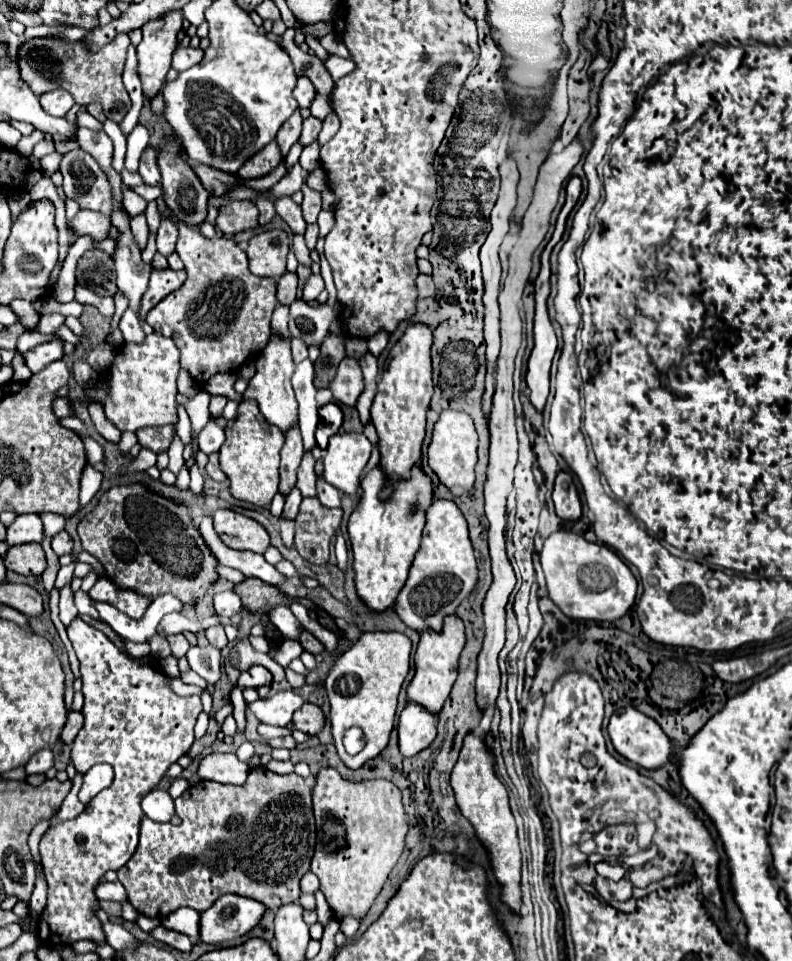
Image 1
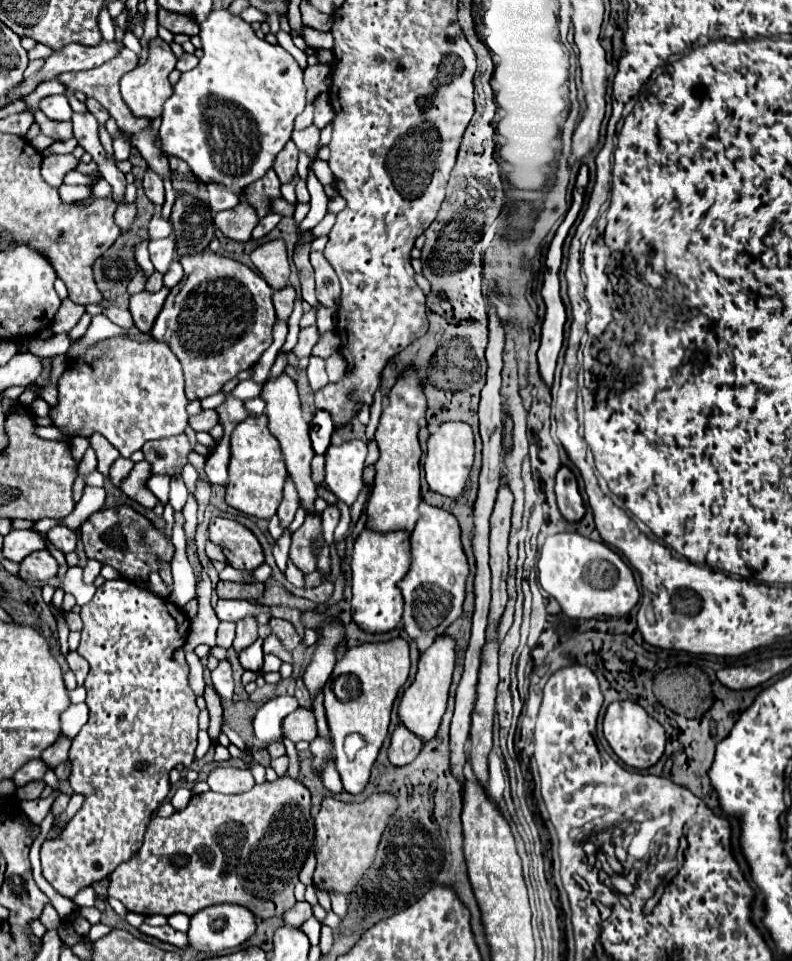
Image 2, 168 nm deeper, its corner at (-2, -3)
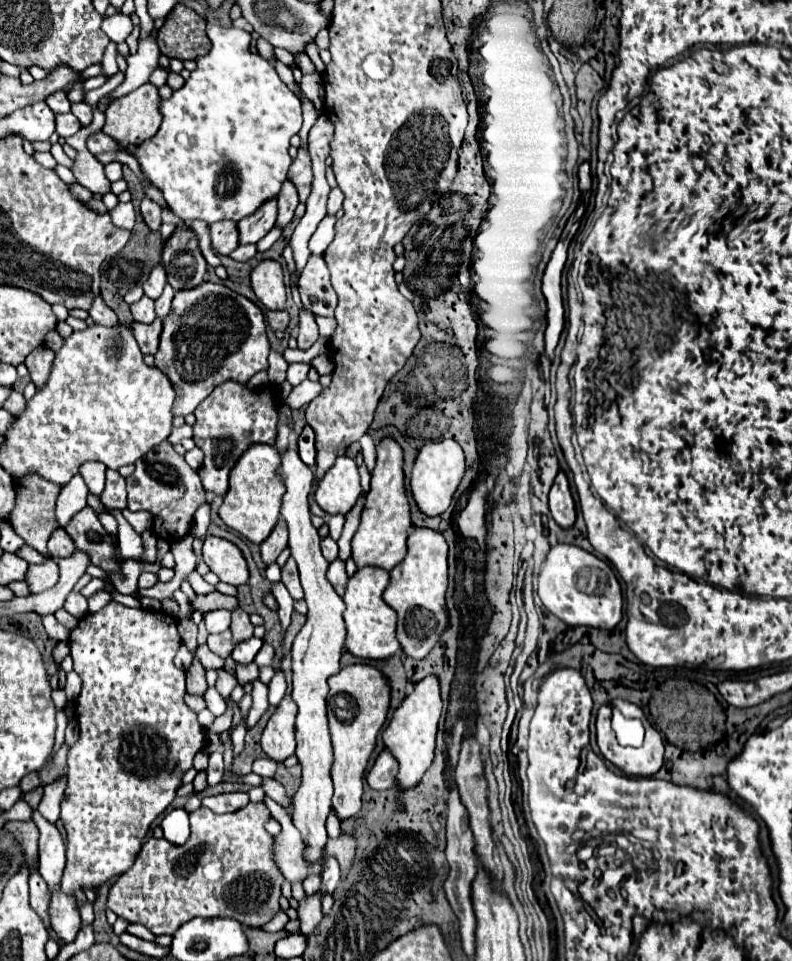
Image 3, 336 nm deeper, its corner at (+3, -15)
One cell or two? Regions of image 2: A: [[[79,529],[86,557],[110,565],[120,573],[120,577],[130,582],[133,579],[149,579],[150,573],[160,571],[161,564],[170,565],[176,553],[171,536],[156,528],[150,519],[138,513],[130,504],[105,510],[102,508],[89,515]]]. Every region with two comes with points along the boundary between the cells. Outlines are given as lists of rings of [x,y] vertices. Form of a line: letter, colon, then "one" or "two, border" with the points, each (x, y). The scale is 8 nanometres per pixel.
A: one

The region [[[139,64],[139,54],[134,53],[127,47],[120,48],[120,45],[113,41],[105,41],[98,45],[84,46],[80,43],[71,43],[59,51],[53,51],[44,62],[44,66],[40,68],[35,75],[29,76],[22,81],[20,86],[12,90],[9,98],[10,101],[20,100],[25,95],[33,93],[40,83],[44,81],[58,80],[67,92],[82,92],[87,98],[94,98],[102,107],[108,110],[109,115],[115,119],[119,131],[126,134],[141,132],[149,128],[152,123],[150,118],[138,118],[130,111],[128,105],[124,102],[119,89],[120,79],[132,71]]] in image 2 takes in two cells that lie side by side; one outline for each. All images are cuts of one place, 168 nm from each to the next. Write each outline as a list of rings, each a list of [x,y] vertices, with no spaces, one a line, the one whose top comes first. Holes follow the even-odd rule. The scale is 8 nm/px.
[[[102,39],[98,45],[84,46],[80,43],[71,43],[59,51],[53,51],[35,75],[25,78],[20,86],[12,90],[10,101],[22,99],[25,95],[33,93],[40,83],[52,81],[65,72],[85,71],[103,65],[120,50],[120,45],[115,40]]]
[[[123,47],[115,57],[106,61],[103,65],[85,71],[65,72],[58,75],[55,79],[66,87],[67,92],[76,93],[81,91],[87,98],[96,99],[102,107],[105,107],[108,110],[109,115],[115,119],[119,131],[124,131],[126,134],[131,135],[135,132],[144,131],[149,128],[152,123],[150,118],[138,118],[138,116],[134,115],[120,94],[120,79],[128,73],[128,71],[135,69],[138,64],[139,54],[134,53],[131,49],[127,49],[127,47]]]

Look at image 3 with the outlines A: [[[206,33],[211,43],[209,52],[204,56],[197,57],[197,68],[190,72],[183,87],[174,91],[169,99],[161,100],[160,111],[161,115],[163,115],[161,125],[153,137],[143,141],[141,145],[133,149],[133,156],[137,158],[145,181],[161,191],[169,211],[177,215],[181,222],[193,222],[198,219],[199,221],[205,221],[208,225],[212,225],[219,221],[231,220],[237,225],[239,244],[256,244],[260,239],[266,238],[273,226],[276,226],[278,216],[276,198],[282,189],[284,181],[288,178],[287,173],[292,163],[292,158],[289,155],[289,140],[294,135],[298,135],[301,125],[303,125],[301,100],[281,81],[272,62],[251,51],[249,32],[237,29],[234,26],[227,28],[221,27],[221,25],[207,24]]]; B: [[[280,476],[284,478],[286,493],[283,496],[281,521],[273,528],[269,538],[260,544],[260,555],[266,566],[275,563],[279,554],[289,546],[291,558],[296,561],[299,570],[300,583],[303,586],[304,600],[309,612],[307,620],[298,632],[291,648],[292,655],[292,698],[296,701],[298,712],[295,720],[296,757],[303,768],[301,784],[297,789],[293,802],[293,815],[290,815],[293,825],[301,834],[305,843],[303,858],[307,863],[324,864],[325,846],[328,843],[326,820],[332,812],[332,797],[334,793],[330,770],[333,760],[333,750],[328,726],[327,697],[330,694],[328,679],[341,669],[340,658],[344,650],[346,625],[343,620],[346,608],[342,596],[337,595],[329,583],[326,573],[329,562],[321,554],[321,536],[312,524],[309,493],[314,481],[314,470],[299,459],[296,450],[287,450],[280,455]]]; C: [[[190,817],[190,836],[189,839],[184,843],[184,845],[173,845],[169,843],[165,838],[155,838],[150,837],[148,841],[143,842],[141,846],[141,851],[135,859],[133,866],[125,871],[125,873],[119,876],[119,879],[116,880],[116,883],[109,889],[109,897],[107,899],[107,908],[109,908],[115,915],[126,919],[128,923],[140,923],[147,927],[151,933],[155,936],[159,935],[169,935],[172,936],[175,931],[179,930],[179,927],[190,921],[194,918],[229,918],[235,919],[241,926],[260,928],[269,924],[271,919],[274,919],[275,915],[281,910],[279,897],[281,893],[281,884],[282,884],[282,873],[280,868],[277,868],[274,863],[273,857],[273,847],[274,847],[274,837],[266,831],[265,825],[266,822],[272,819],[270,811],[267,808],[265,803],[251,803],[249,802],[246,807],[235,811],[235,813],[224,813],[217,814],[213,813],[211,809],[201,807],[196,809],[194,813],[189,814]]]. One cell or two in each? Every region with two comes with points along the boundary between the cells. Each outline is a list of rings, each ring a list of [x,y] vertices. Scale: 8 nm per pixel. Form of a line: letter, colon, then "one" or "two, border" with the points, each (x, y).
A: two, border (275, 199), (268, 199), (256, 210), (235, 223)
B: two, border (281, 521), (287, 528), (288, 545)
C: one

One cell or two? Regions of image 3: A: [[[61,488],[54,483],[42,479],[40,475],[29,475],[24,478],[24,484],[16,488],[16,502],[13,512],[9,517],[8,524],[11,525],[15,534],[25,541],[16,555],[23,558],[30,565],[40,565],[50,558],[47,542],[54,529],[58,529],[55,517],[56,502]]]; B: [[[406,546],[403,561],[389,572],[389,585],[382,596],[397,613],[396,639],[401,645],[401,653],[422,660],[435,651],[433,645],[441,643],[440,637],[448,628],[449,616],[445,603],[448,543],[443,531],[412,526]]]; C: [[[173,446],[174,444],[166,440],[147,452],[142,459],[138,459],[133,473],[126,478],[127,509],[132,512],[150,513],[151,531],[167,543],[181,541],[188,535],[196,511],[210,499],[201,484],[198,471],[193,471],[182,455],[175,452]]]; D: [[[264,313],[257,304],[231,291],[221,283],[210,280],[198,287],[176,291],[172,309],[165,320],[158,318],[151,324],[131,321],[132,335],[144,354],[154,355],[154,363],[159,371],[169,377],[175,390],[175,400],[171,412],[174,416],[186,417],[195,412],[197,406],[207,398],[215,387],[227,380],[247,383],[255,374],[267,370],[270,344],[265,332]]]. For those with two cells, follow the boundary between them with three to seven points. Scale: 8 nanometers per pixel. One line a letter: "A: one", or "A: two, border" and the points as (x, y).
A: two, border (25, 544), (32, 546), (48, 558)
B: one
C: one
D: two, border (162, 320), (162, 329), (154, 356)

